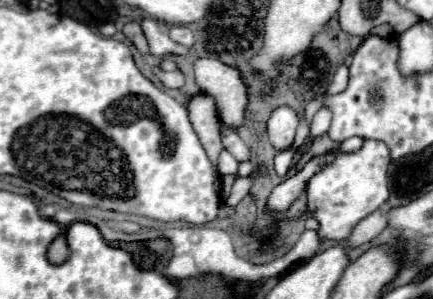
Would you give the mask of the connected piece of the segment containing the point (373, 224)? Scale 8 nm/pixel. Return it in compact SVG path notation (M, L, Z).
M381 208L375 210L375 212L371 212L369 216L365 216L365 218L353 228L353 232L351 232L349 240L347 240L349 248L355 248L355 246L359 246L359 244L363 244L363 242L369 242L369 240L377 238L377 236L385 230L385 226L387 226L387 212L381 210Z

